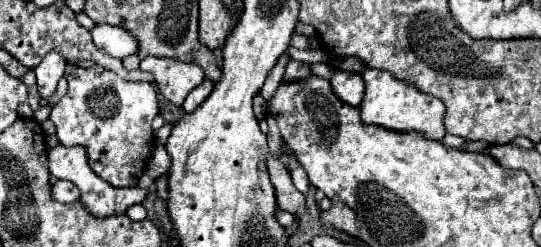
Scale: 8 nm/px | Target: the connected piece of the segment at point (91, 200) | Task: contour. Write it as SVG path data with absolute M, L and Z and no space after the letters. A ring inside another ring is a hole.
M56 145L54 149L48 151L48 165L50 165L50 173L56 179L68 179L68 181L72 181L80 189L80 193L82 193L80 201L96 217L108 217L108 215L126 213L126 209L130 205L142 203L146 199L146 195L148 195L148 189L140 189L140 187L117 188L106 183L106 181L102 181L100 177L96 177L96 173L92 173L92 167L88 165L88 157L84 153L84 147Z

